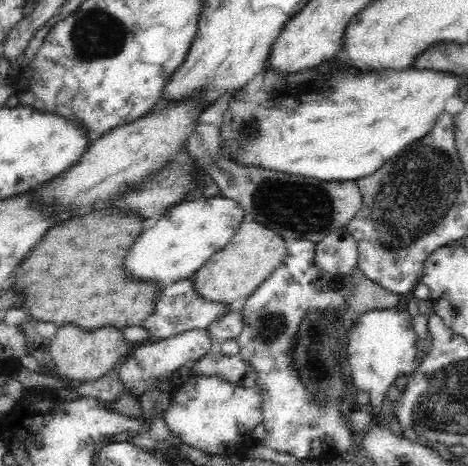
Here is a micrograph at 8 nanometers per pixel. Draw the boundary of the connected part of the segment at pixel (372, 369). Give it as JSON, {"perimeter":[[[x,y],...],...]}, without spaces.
{"perimeter":[[[378,309],[366,311],[358,319],[356,327],[348,333],[348,365],[352,372],[353,385],[360,391],[370,393],[370,406],[378,407],[384,401],[384,393],[395,382],[398,375],[410,377],[426,357],[426,351],[418,347],[422,343],[422,335],[414,331],[414,323],[407,311],[396,309]]]}

